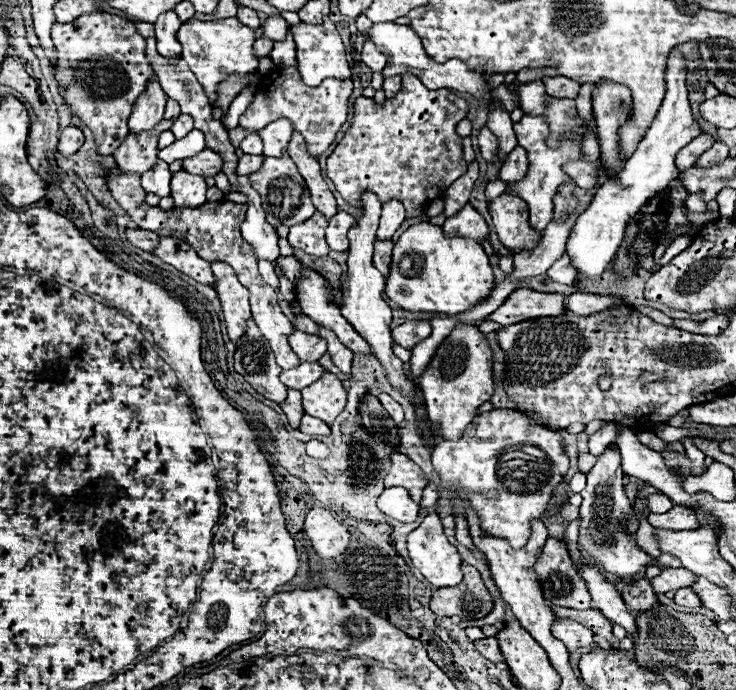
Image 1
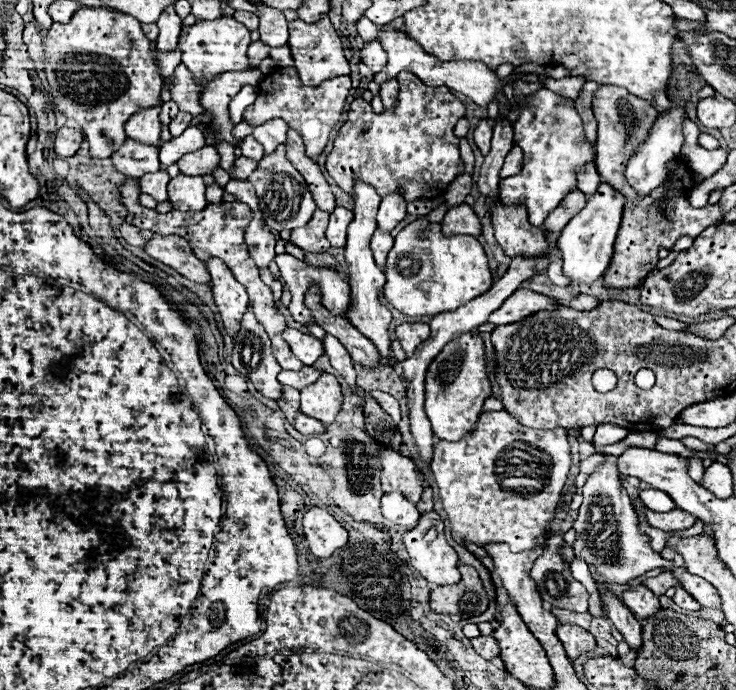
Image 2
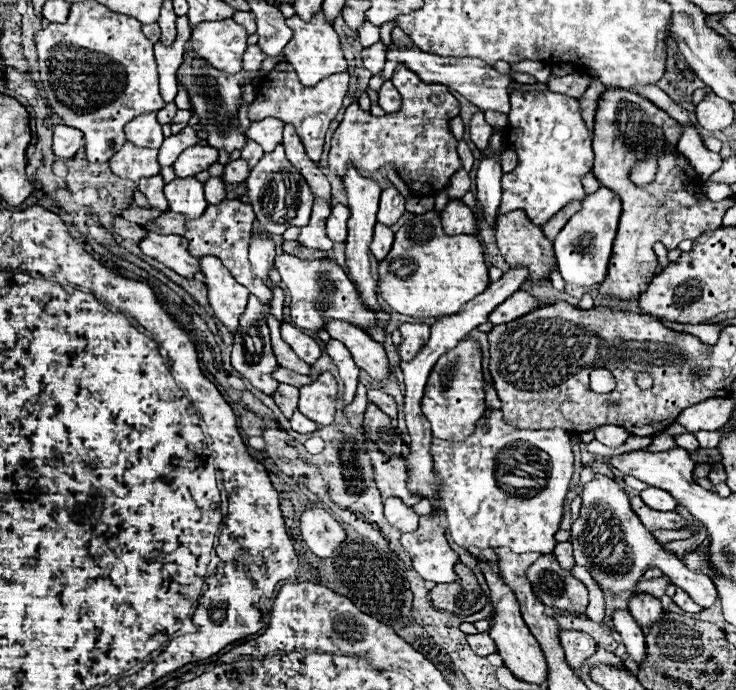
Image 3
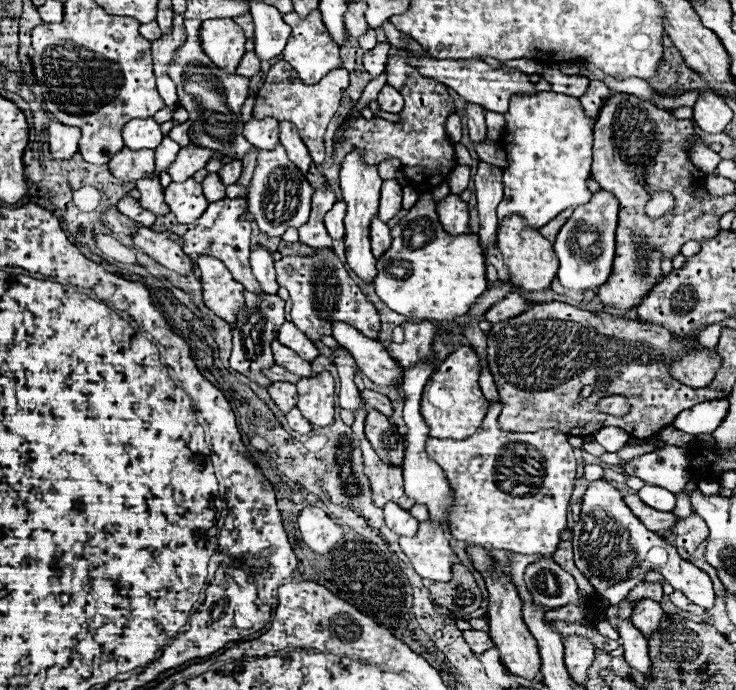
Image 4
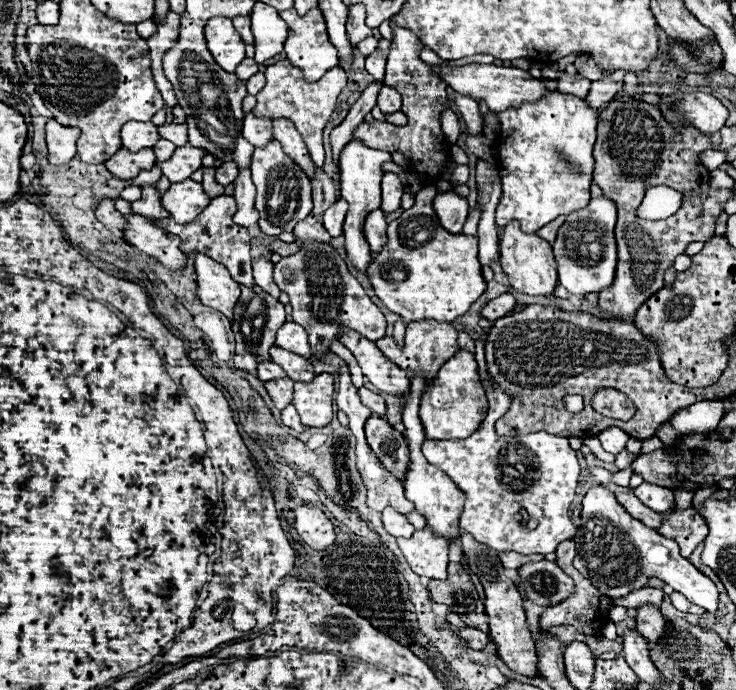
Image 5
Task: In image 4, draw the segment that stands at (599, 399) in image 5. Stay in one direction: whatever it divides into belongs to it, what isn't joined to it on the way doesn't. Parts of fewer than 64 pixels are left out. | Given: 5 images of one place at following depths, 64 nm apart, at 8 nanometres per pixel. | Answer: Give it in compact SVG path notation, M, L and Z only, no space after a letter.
M608 396L600 400L600 410L612 416L624 416L628 412L628 404L624 396Z

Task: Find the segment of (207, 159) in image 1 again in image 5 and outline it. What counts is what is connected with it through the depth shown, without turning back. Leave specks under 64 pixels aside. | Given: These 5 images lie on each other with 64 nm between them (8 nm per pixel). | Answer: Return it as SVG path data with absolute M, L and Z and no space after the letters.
M190 144L176 148L170 160L160 162L158 166L162 168L162 174L170 178L170 182L182 182L190 178L198 168L202 168L202 158L208 152L204 148L194 148Z

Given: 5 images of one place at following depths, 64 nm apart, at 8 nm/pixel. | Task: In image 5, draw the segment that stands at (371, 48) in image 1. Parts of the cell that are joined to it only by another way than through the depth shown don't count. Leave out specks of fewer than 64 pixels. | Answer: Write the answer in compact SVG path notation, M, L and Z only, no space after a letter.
M380 40L378 48L370 56L366 56L366 70L374 76L374 80L382 80L384 78L388 50L390 50L390 42L388 40Z

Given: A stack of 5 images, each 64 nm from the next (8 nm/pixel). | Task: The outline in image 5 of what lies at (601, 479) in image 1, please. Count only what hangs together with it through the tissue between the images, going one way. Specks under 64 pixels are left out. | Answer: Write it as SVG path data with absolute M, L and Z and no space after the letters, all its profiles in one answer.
M594 486L586 492L584 500L582 500L582 524L576 530L576 536L572 538L576 542L576 556L574 556L574 568L586 576L604 596L608 596L610 600L618 600L622 596L626 596L628 592L642 588L648 584L650 576L656 576L660 580L664 580L666 584L670 584L676 592L684 594L690 602L702 606L706 612L714 612L718 606L718 590L714 586L714 582L702 574L696 566L692 566L686 558L680 556L678 552L678 544L674 544L674 540L666 540L662 534L654 532L652 528L646 528L640 520L634 520L626 508L622 508L622 504L618 504L616 494L604 486Z

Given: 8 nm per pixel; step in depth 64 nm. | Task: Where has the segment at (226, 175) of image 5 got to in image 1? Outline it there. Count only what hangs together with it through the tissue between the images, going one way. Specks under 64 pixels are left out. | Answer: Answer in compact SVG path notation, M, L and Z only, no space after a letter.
M244 154L240 160L238 160L238 174L242 176L250 176L252 172L258 172L262 166L264 166L264 158L266 156L252 156L252 154Z

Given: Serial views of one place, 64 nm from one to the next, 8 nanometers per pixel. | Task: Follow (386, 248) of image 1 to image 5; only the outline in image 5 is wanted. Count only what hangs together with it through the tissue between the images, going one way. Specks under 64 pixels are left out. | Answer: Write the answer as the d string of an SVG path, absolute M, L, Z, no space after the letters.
M374 210L368 214L366 218L366 224L364 224L364 234L366 234L366 240L372 248L372 252L380 252L384 248L384 244L388 242L386 238L386 220L384 220L384 214L382 210Z

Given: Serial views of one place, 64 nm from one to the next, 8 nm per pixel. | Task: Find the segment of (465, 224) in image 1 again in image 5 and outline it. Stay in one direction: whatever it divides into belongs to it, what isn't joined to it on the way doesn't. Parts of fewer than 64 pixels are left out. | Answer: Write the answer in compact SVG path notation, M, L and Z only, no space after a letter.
M444 192L434 198L434 210L438 214L438 220L442 228L446 228L450 234L460 234L464 228L464 222L468 218L468 202L466 198L458 196L456 192Z

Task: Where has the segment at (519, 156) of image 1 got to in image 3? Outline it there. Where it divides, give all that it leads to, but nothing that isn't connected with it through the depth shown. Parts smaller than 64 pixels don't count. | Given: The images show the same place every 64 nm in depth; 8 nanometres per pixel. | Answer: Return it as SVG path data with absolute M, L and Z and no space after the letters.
M508 148L506 152L502 152L500 158L502 158L502 170L504 170L504 174L512 172L516 168L516 164L518 164L518 154L516 154L514 148Z

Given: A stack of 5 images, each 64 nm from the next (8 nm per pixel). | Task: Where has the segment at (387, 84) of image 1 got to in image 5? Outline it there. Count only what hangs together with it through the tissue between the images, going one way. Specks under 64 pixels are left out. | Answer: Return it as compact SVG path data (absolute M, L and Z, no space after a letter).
M382 86L380 94L378 94L378 108L384 112L384 114L390 114L390 112L398 112L402 108L402 96L390 88L390 86Z

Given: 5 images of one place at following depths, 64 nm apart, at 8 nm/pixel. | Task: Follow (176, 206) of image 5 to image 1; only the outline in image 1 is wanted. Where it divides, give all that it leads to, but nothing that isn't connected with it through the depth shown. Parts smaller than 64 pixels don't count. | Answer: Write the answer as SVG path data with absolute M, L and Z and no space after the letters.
M184 170L176 172L172 176L172 198L176 202L176 206L186 206L186 208L196 208L206 204L206 182L202 176L194 176L188 174Z

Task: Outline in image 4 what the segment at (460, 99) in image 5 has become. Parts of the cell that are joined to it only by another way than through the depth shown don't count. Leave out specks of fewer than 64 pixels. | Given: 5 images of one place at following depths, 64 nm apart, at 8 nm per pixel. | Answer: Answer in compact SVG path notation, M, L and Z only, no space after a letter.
M468 104L466 108L468 128L470 128L470 140L472 142L484 142L486 140L486 122L484 122L484 108L478 108L476 104Z

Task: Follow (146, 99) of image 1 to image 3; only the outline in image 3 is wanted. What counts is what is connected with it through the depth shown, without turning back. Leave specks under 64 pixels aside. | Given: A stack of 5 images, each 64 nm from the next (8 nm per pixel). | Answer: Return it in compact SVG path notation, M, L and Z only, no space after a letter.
M156 112L130 120L124 126L124 134L126 134L128 142L142 146L142 148L160 148L162 140L164 140L162 126L156 120Z

